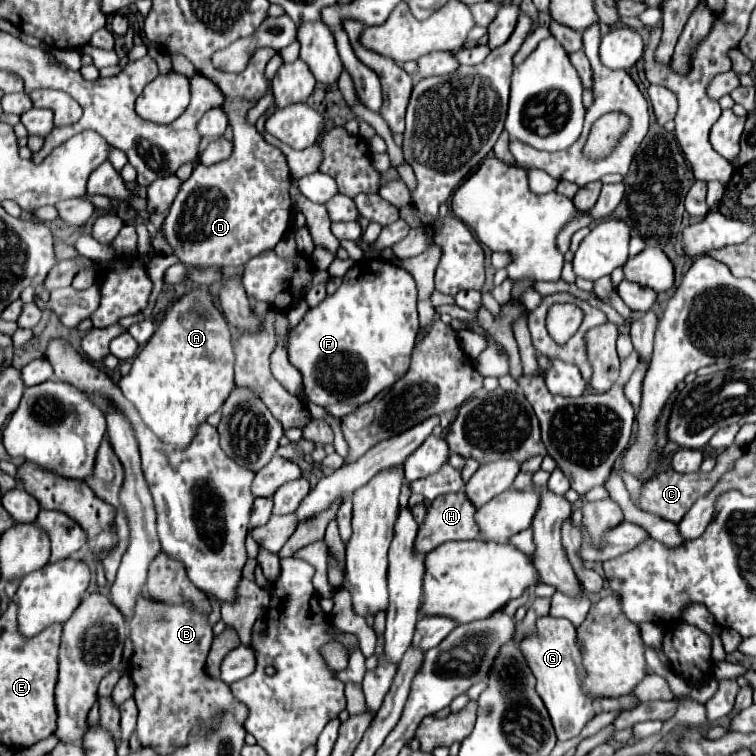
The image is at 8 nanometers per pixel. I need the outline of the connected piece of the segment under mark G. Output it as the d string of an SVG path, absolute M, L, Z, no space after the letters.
M541 617L537 621L537 635L527 635L521 641L523 657L527 657L527 665L531 673L537 679L535 691L543 699L557 739L565 741L581 733L585 723L595 715L593 699L581 691L581 681L583 681L583 665L581 665L581 653L577 649L577 637L575 637L575 627L567 619L559 617Z

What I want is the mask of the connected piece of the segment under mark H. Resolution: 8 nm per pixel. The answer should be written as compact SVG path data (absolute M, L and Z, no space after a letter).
M463 491L451 495L439 495L427 507L427 517L419 525L415 553L429 553L435 547L457 541L475 539L479 529L475 525L475 507L469 503Z

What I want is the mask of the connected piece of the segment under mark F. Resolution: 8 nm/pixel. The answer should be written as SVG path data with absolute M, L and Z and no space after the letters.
M361 259L345 273L341 287L309 309L301 323L291 329L289 361L303 375L307 399L335 417L345 417L407 373L417 331L417 287L411 273L385 259Z

